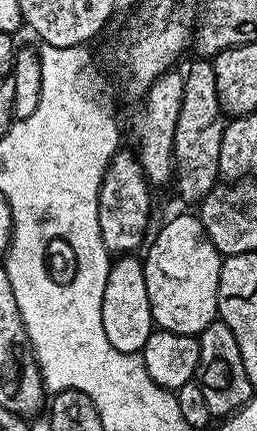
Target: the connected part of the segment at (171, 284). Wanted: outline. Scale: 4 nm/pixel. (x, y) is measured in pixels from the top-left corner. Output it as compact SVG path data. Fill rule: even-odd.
M198 214L179 215L171 219L150 240L143 259L145 289L149 293L149 305L153 313L155 327L173 333L185 333L198 337L210 323L216 322L219 306L217 305L217 285L219 284L219 250L211 244Z

